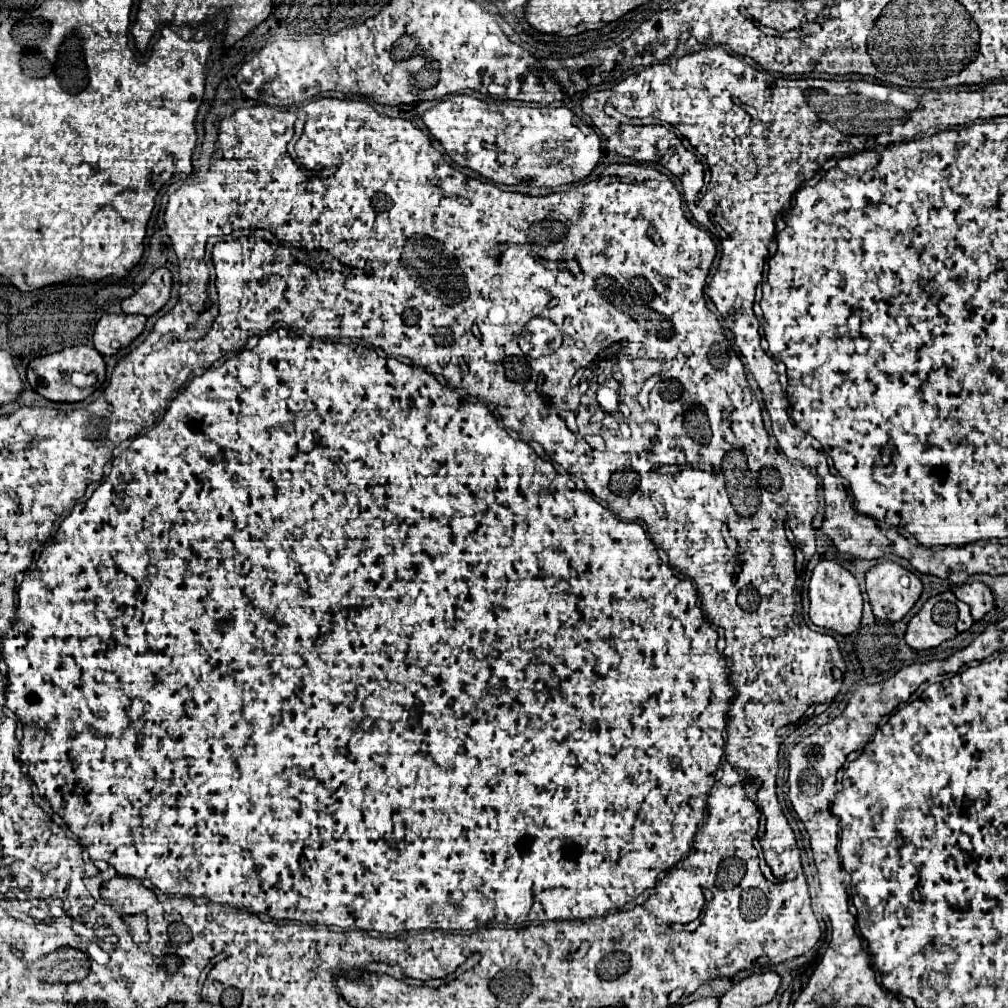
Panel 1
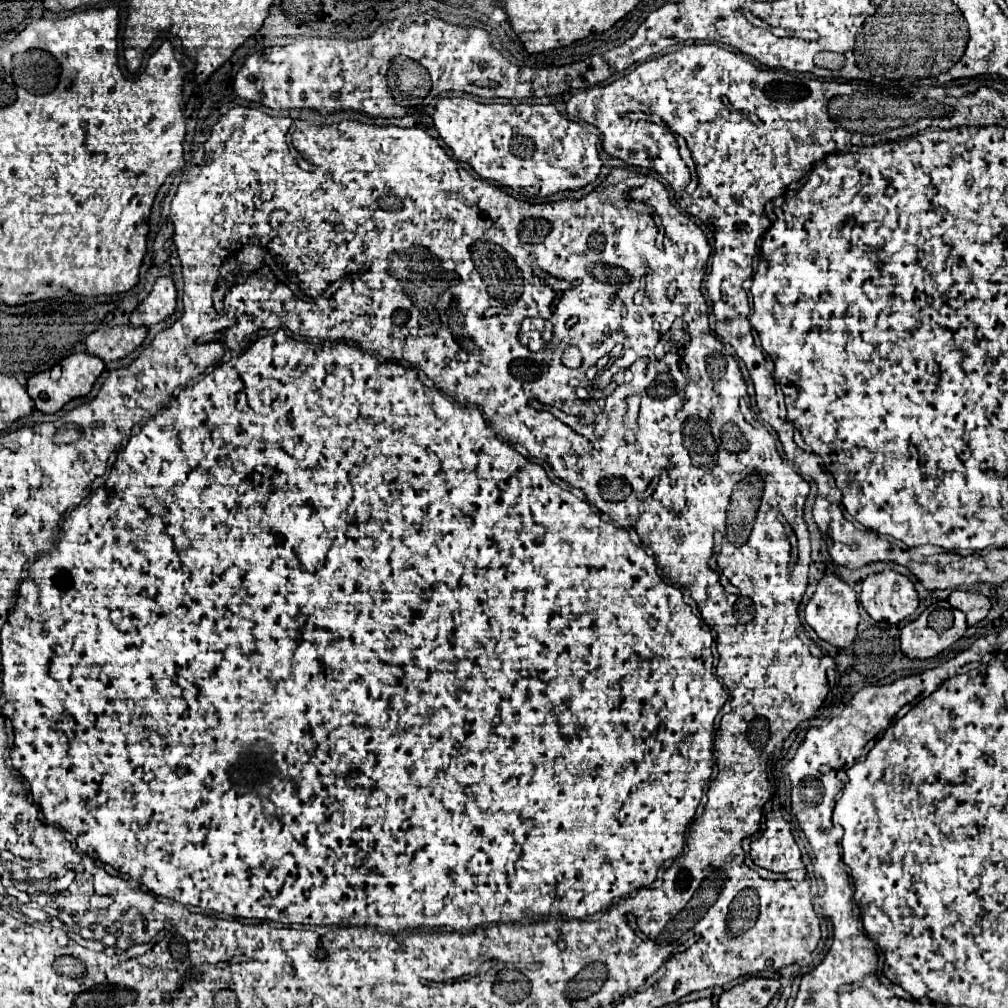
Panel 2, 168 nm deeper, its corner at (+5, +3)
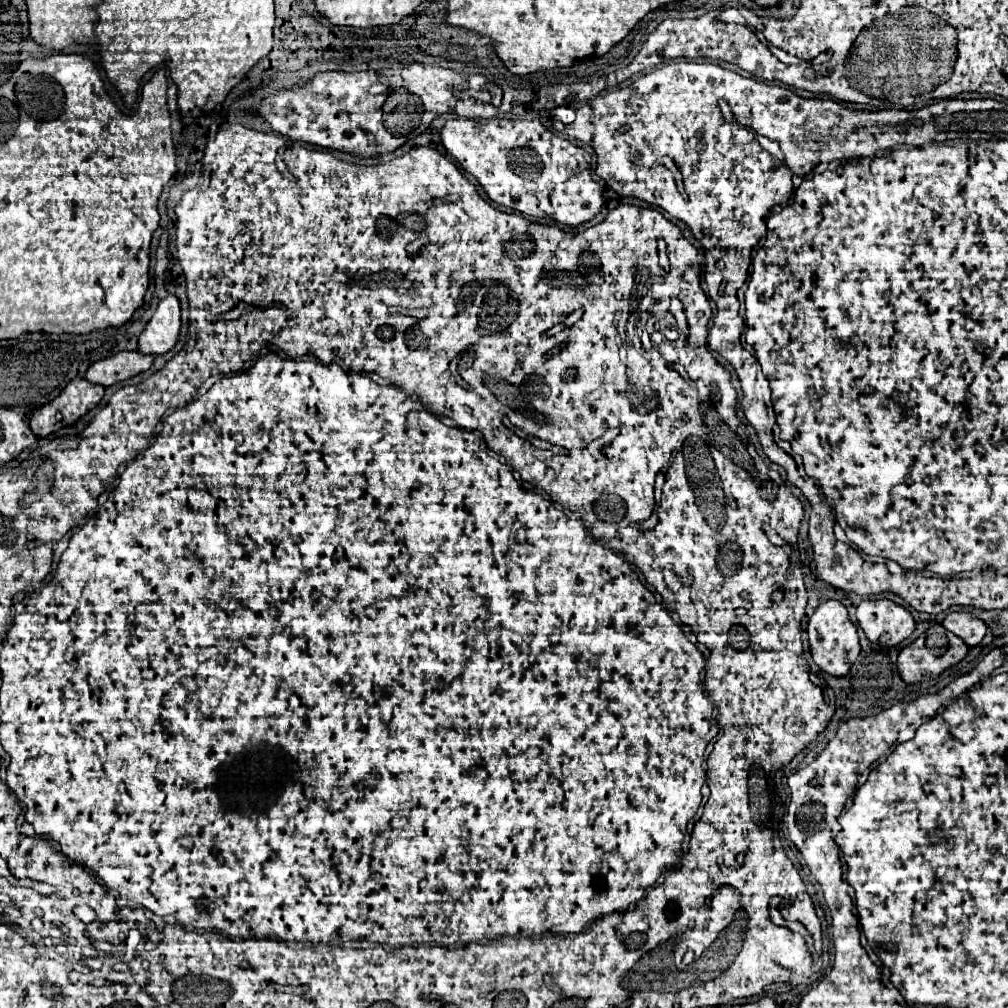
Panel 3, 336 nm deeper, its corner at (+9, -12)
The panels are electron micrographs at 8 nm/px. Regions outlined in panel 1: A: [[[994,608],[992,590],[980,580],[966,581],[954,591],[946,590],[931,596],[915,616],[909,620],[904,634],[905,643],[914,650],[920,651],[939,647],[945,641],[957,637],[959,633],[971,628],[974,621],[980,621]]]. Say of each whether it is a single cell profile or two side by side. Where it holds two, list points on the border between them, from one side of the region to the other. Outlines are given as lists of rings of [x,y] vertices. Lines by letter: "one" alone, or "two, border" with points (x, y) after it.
A: two, border (954, 591), (953, 593), (968, 605), (970, 616), (974, 620)

